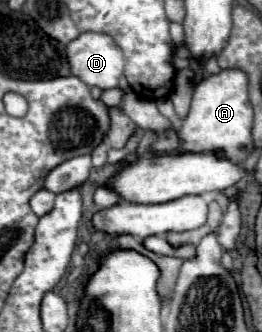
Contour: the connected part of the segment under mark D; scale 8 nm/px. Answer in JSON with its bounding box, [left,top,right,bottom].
[66,33,124,89]

